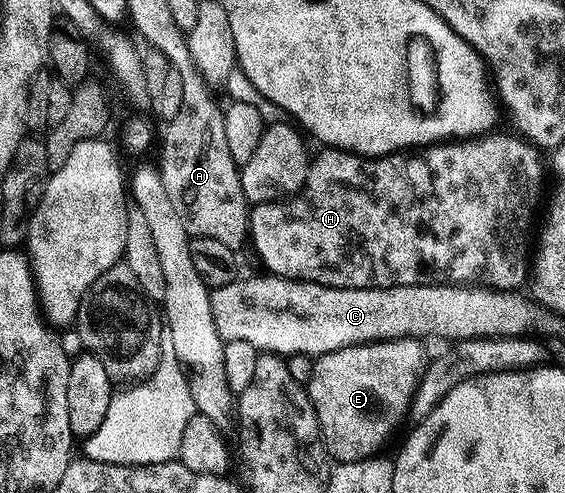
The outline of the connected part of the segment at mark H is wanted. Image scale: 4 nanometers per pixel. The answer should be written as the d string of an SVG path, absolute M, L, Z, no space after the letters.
M485 134L479 138L460 138L455 142L441 142L425 146L407 154L390 156L359 156L344 152L341 148L325 147L311 157L306 182L303 188L291 198L272 200L269 204L258 204L248 217L250 248L256 251L267 271L273 276L285 276L287 280L305 280L327 288L393 288L401 284L463 284L500 288L504 292L519 289L520 283L530 276L530 244L528 235L532 232L532 215L540 204L540 191L544 188L544 168L540 165L541 153L535 144L514 136Z

